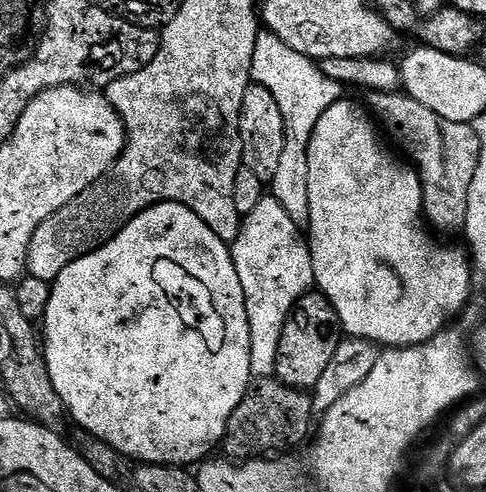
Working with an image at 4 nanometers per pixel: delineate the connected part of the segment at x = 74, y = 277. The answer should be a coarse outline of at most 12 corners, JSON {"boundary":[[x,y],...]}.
{"boundary":[[154,204],[51,285],[66,415],[195,466],[250,370],[228,241]]}

